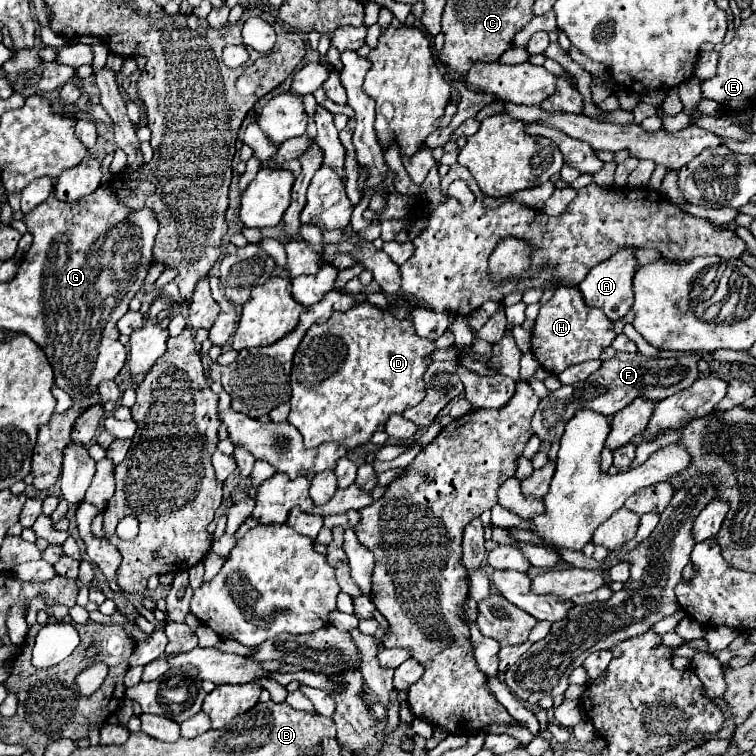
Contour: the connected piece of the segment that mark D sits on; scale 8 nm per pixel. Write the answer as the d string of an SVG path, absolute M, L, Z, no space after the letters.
M368 301L356 305L348 313L332 313L322 325L312 325L300 341L292 359L292 397L288 423L304 437L304 447L312 449L324 441L344 445L348 451L368 443L376 431L382 431L392 413L404 413L424 397L424 373L430 365L430 355L436 345L422 339L412 329L410 319L396 319L390 311L372 307Z

